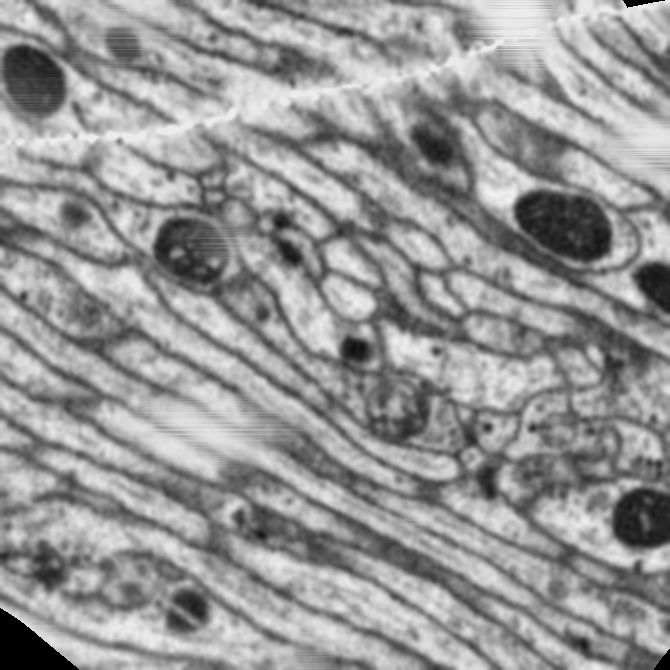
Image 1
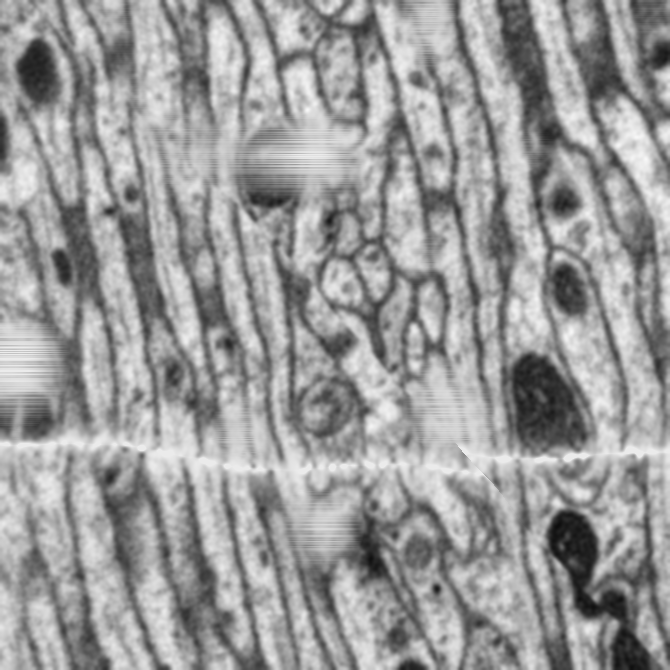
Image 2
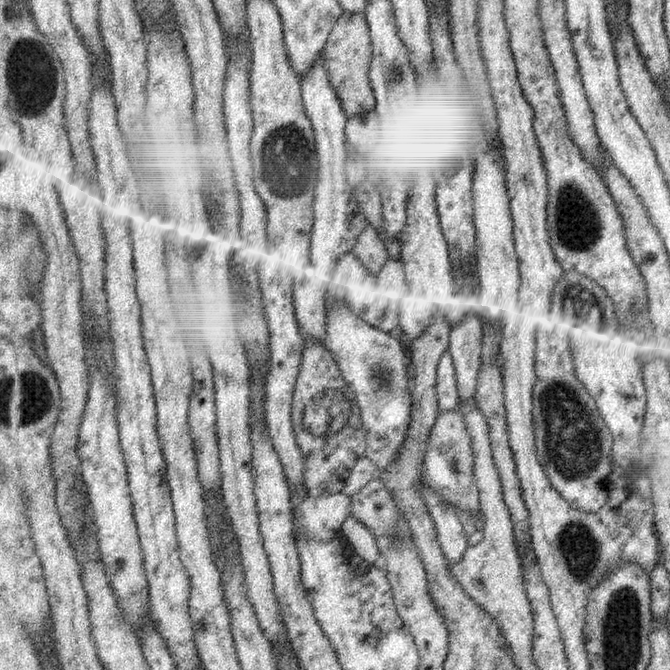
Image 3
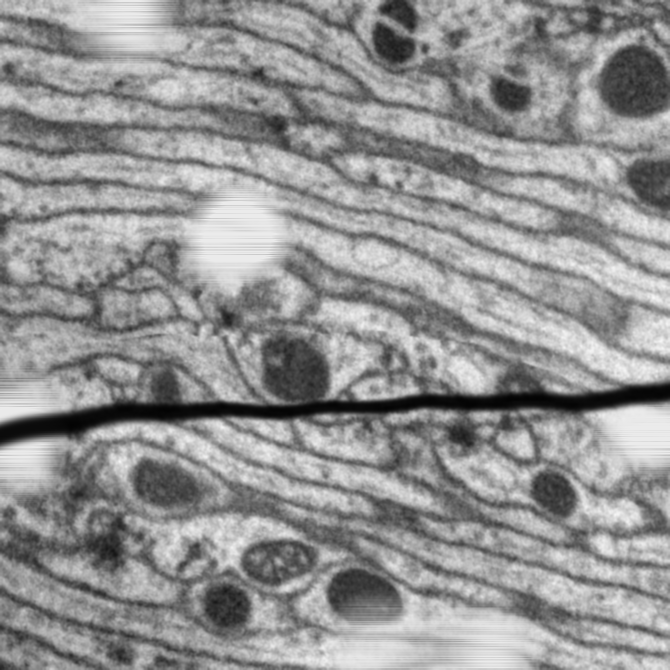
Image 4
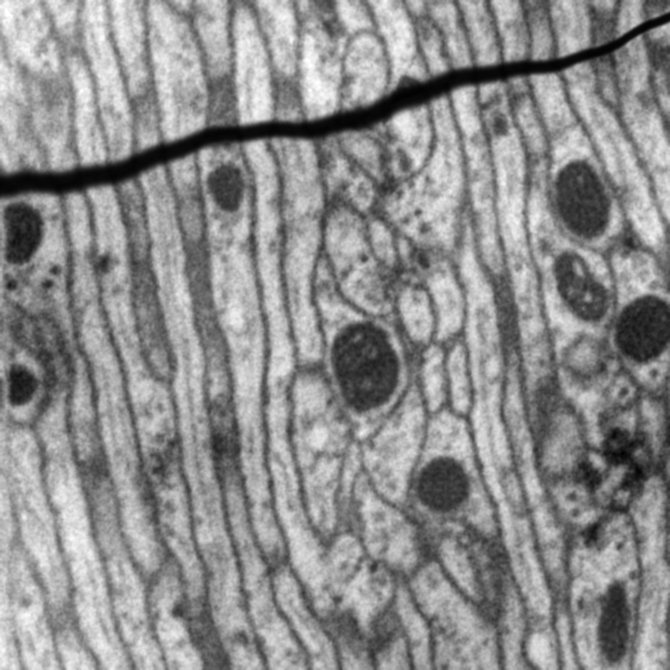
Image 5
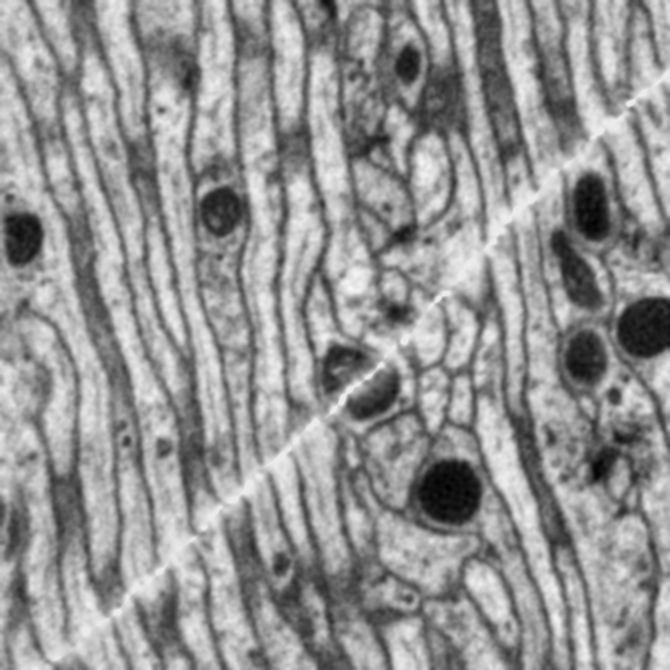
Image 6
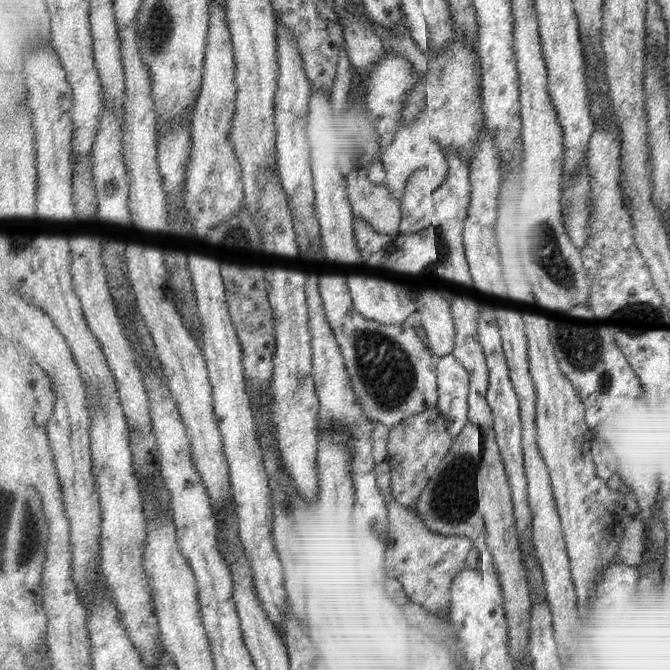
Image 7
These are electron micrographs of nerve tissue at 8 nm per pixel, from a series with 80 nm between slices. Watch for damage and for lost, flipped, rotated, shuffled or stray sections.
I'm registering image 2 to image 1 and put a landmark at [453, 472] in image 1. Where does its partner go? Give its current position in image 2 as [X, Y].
[326, 493]

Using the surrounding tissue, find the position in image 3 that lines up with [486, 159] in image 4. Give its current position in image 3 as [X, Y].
[102, 258]

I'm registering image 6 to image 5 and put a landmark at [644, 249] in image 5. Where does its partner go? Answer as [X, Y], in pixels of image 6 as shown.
[649, 258]

